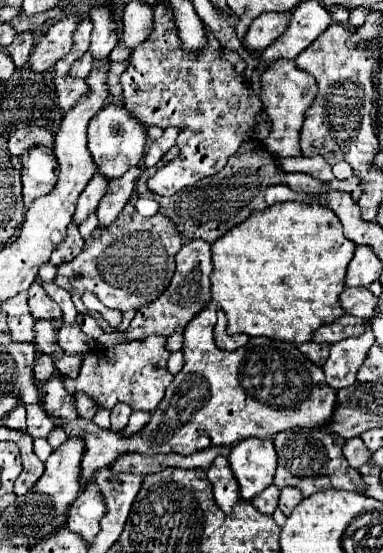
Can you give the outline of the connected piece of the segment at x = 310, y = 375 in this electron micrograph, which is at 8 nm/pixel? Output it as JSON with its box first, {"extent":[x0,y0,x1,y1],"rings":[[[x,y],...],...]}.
{"extent":[51,302,337,484],"rings":[[[209,302],[185,328],[185,342],[183,342],[183,354],[185,354],[185,366],[183,370],[173,378],[171,386],[165,392],[165,398],[151,414],[149,424],[131,438],[121,438],[111,430],[103,430],[93,420],[75,418],[67,424],[57,424],[57,420],[51,418],[51,422],[65,430],[69,438],[81,438],[85,444],[83,460],[81,460],[81,484],[91,480],[93,472],[99,468],[111,466],[119,454],[125,452],[141,452],[141,454],[193,454],[199,450],[207,450],[213,446],[233,446],[237,440],[255,436],[255,438],[271,438],[277,432],[301,426],[301,428],[325,428],[335,412],[335,400],[337,392],[325,384],[323,370],[315,366],[307,356],[303,356],[295,344],[269,340],[269,338],[251,338],[249,344],[239,352],[225,352],[215,346],[213,340],[213,326],[215,326],[215,306]]]}

